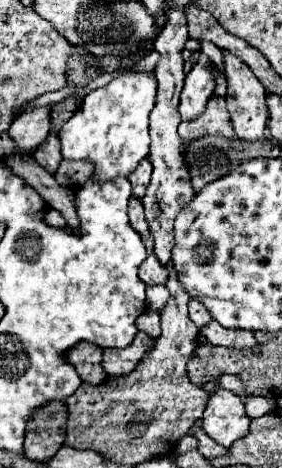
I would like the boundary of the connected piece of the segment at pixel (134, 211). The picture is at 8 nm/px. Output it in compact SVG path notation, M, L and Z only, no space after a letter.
M137 197L129 199L129 219L131 219L133 229L139 235L149 235L149 227L147 227L145 215L143 215L143 205L141 205L141 201Z

